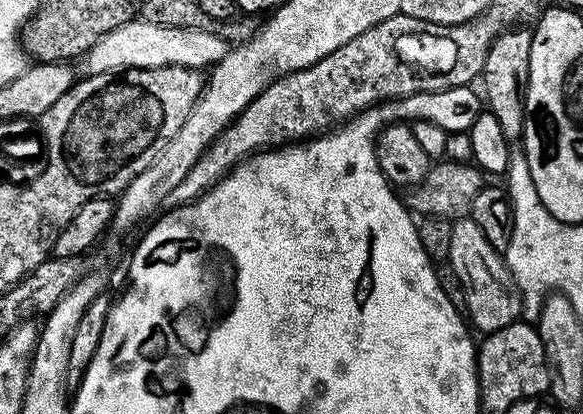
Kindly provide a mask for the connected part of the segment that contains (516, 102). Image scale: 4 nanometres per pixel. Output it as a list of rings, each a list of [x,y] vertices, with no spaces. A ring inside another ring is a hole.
[[[511,28],[496,36],[496,40],[488,48],[488,60],[484,60],[484,68],[480,75],[485,105],[489,113],[494,114],[496,120],[500,120],[500,128],[504,131],[504,136],[511,140],[522,137],[522,125],[526,119],[526,85],[534,39],[529,29],[522,29],[526,28]]]

